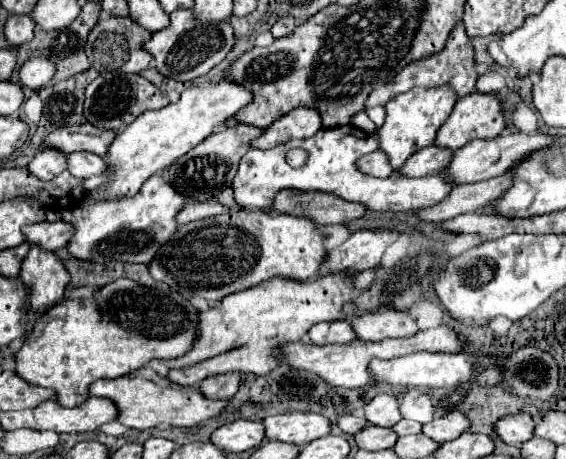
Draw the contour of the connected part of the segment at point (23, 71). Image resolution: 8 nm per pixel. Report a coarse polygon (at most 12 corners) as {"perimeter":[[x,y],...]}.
{"perimeter":[[32,58],[18,70],[18,80],[30,90],[50,82],[52,64]]}

